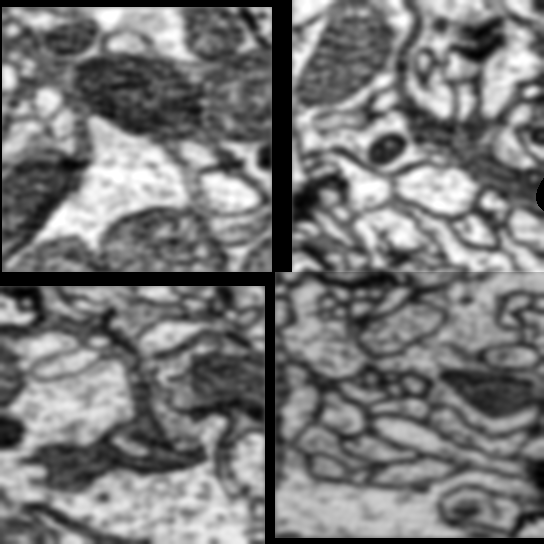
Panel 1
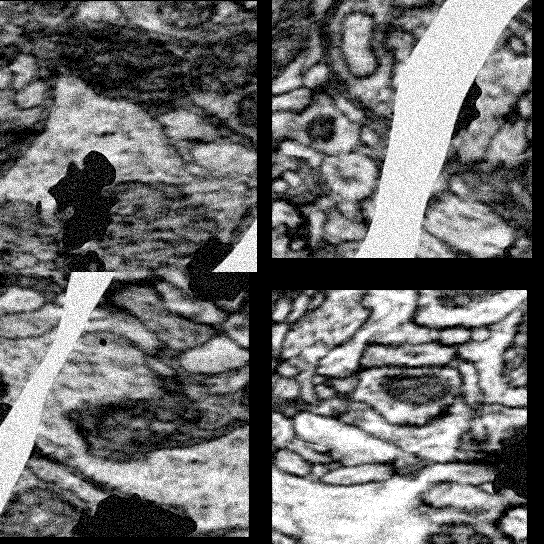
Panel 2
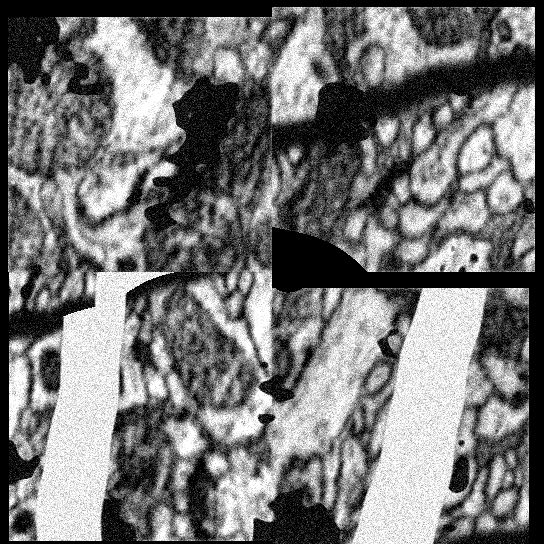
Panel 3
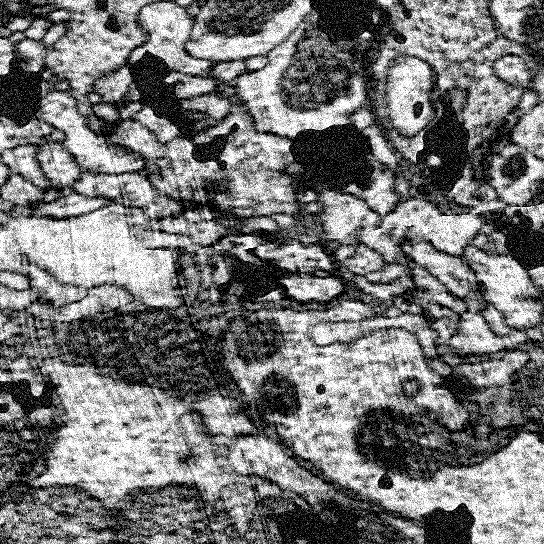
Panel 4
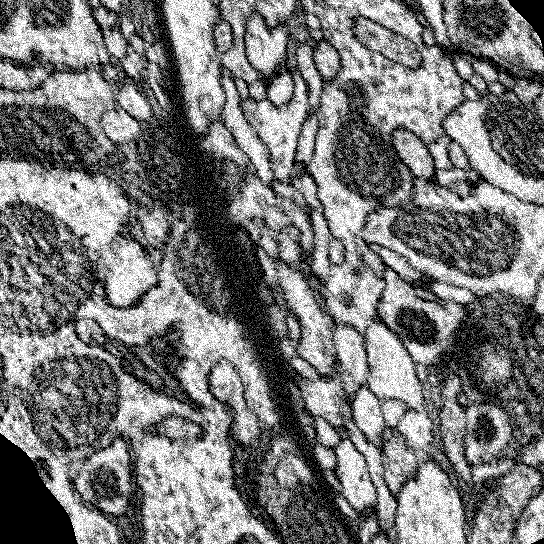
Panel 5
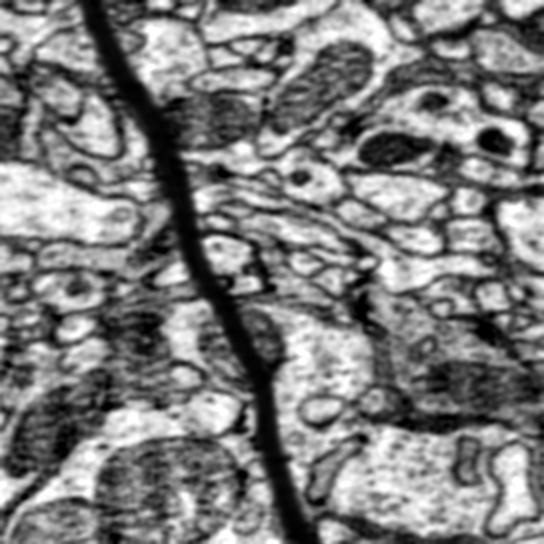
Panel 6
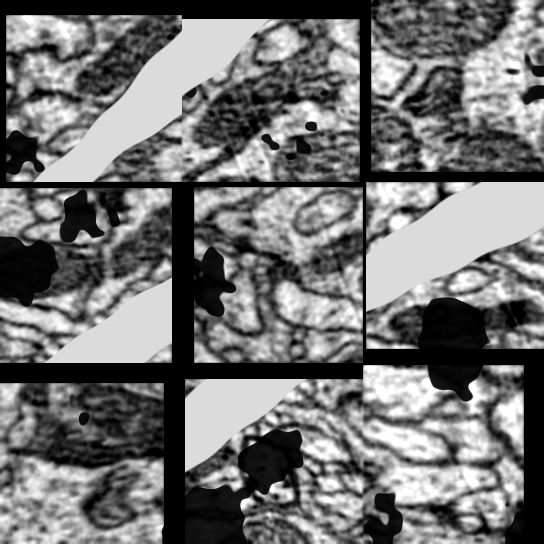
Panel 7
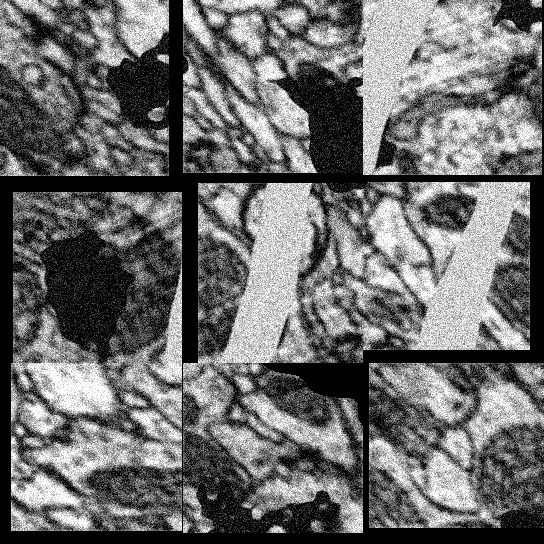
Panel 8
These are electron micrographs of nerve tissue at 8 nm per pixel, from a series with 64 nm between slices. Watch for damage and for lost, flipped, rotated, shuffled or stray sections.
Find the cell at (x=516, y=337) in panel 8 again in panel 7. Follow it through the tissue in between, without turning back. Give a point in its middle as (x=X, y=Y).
(x=302, y=308)

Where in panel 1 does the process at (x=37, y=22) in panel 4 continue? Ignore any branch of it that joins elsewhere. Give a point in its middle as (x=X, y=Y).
(x=358, y=309)

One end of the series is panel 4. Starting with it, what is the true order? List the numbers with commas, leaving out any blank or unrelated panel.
4, 2, 1, 3, 5, 6, 7, 8

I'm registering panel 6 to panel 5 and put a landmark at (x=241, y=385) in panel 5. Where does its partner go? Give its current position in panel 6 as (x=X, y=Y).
(x=329, y=397)

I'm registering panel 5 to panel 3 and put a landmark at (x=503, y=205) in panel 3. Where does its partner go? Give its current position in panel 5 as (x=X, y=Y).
(x=417, y=441)

